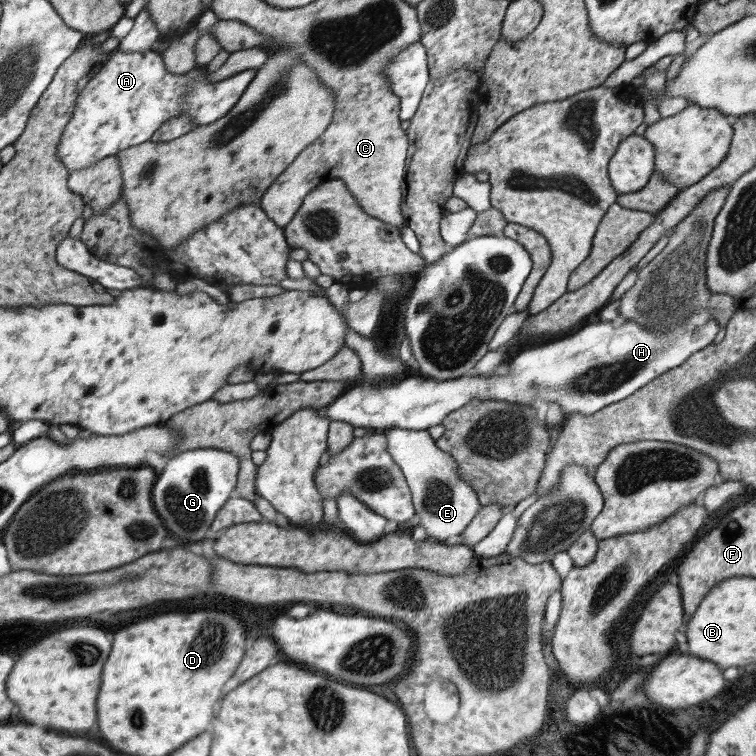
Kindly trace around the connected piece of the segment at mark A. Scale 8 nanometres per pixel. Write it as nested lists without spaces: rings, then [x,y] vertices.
[[[118,46],[78,93],[74,113],[64,127],[55,154],[72,172],[92,167],[108,156],[150,141],[156,130],[172,116],[186,114],[194,127],[216,122],[234,108],[256,73],[257,69],[244,70],[212,82],[206,79],[204,73],[194,77],[170,73],[162,55],[152,48],[126,53]]]

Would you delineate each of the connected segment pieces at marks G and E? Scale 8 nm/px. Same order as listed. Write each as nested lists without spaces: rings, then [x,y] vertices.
[[[194,448],[170,455],[152,487],[154,508],[170,532],[190,542],[198,542],[210,531],[216,514],[228,502],[236,488],[239,472],[238,456],[218,448]]]
[[[391,428],[381,432],[387,438],[388,452],[404,472],[412,492],[415,514],[420,516],[419,525],[426,529],[427,539],[442,542],[460,536],[482,506],[472,485],[460,479],[456,461],[438,448],[427,430]]]

